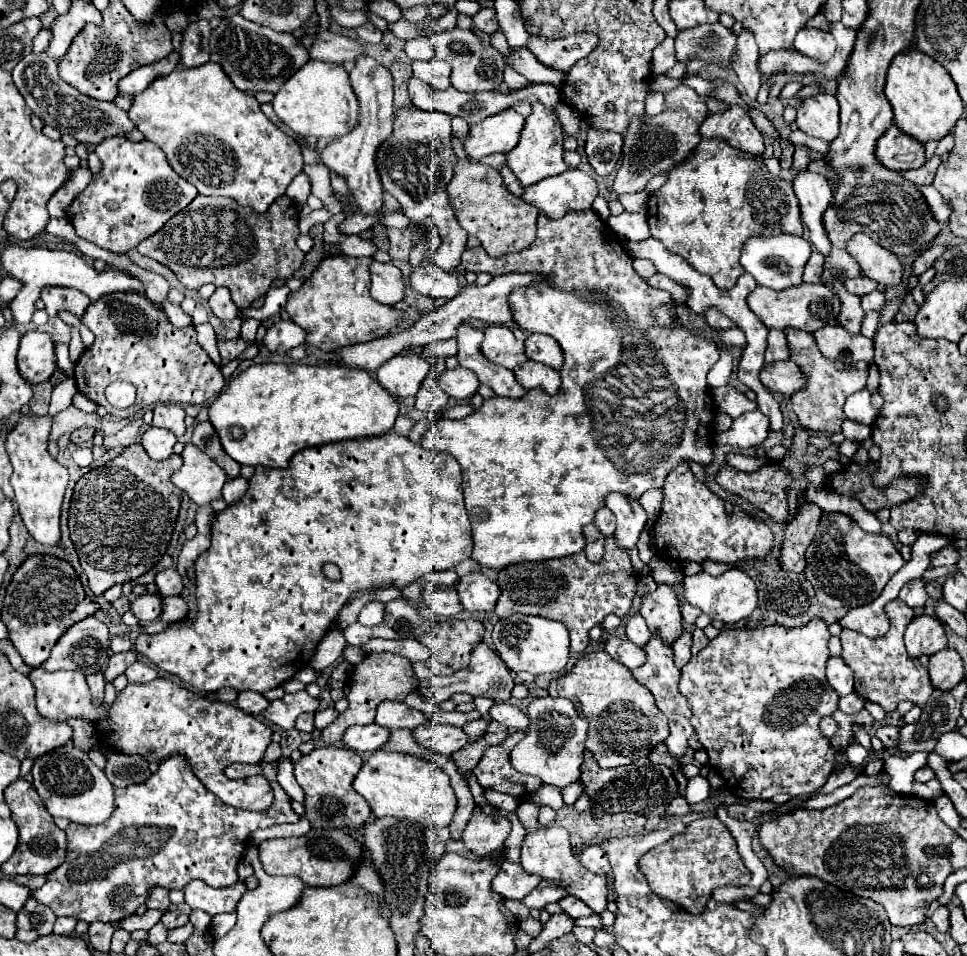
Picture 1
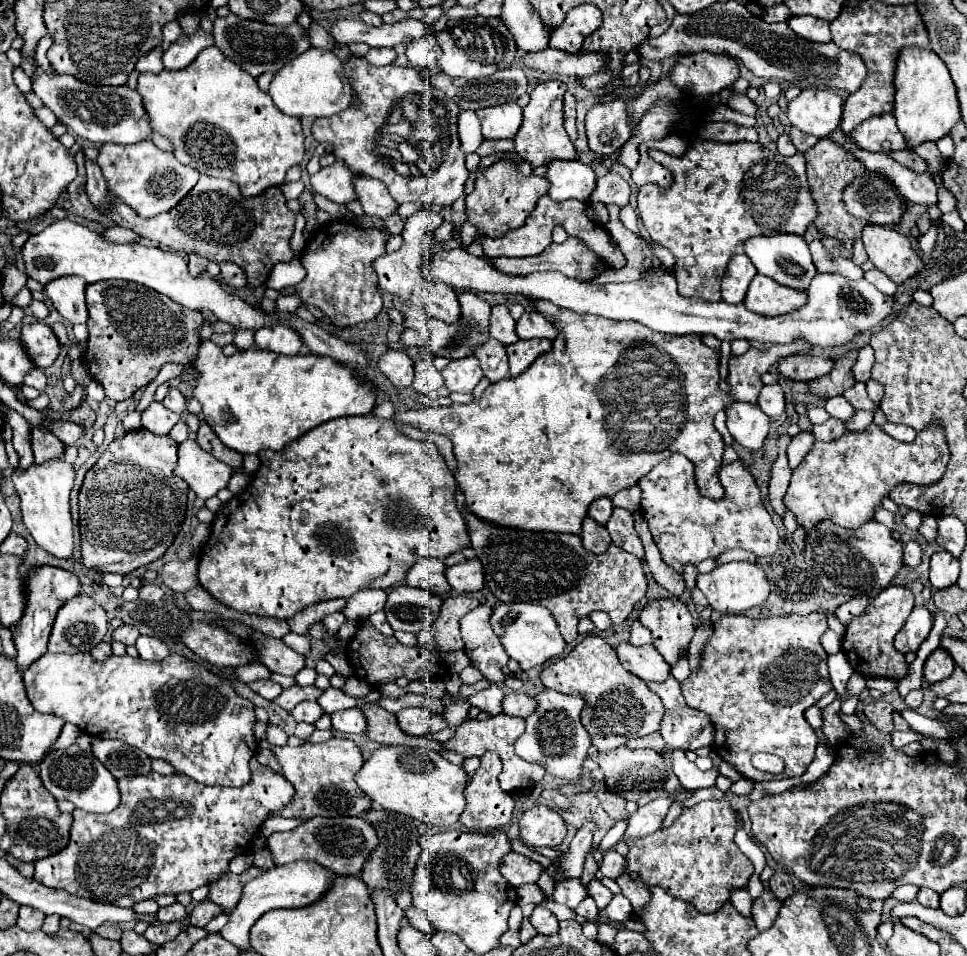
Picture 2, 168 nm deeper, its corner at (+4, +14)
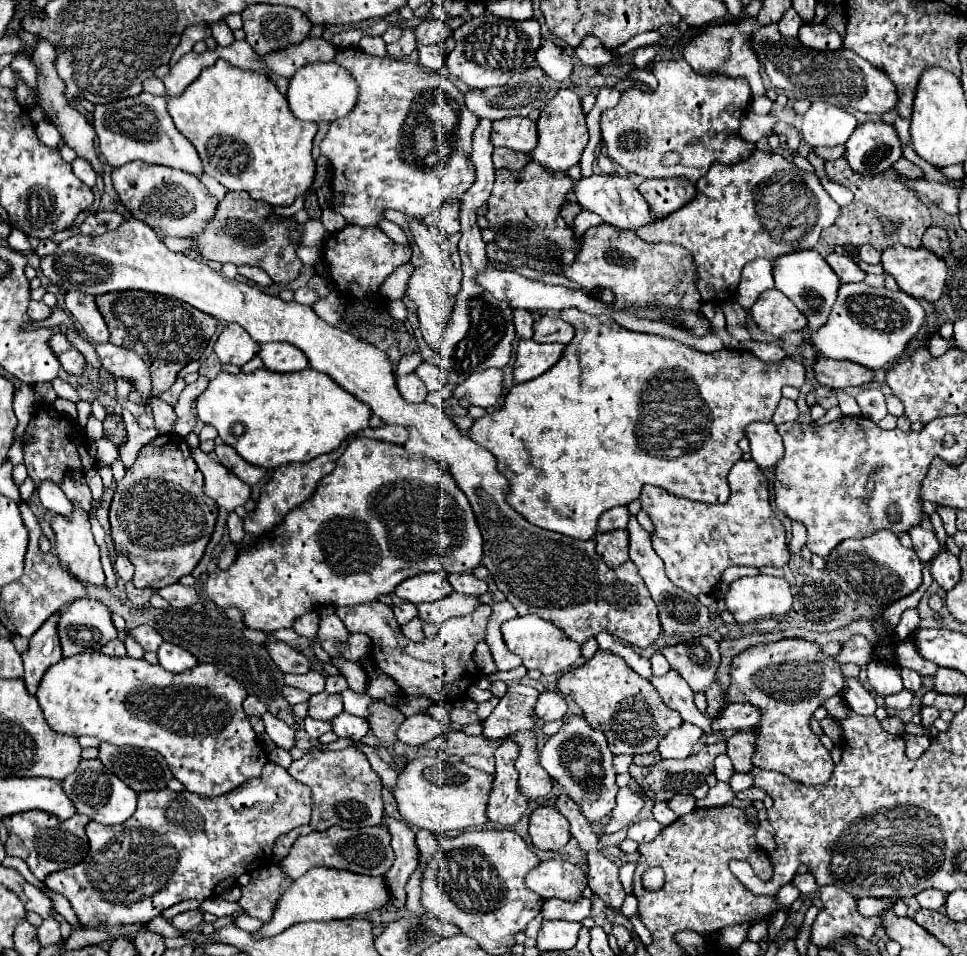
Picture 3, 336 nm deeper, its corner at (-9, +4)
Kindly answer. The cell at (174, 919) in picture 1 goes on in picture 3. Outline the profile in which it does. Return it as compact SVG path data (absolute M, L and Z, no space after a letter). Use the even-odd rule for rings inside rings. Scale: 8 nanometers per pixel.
M200 910L182 912L182 914L178 914L178 916L172 918L172 924L174 924L176 928L180 928L182 932L194 930L194 928L198 928L198 926L202 924L202 912L200 912Z

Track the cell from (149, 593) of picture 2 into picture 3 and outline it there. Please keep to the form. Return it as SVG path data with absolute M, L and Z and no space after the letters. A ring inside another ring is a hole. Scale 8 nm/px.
M172 584L166 588L160 588L158 594L170 602L172 608L188 608L198 600L198 594L192 586L180 586L180 584Z

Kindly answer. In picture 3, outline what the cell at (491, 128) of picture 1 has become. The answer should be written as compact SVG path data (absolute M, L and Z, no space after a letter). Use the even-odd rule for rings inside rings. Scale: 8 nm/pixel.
M522 116L494 120L490 138L494 146L506 146L526 154L530 154L538 142L536 124L530 118L522 118Z

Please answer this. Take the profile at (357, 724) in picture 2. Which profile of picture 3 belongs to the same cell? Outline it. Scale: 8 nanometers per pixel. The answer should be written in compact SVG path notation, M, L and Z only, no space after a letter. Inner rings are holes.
M342 712L332 720L332 730L340 738L350 738L350 740L362 740L368 734L368 722L360 716L352 716L348 712Z

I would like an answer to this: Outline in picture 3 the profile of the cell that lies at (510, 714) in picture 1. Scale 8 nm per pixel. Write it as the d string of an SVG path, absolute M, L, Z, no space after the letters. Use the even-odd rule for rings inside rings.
M542 692L536 708L534 708L536 716L544 722L552 722L552 720L562 720L568 712L568 704L564 698L558 696L558 692Z

